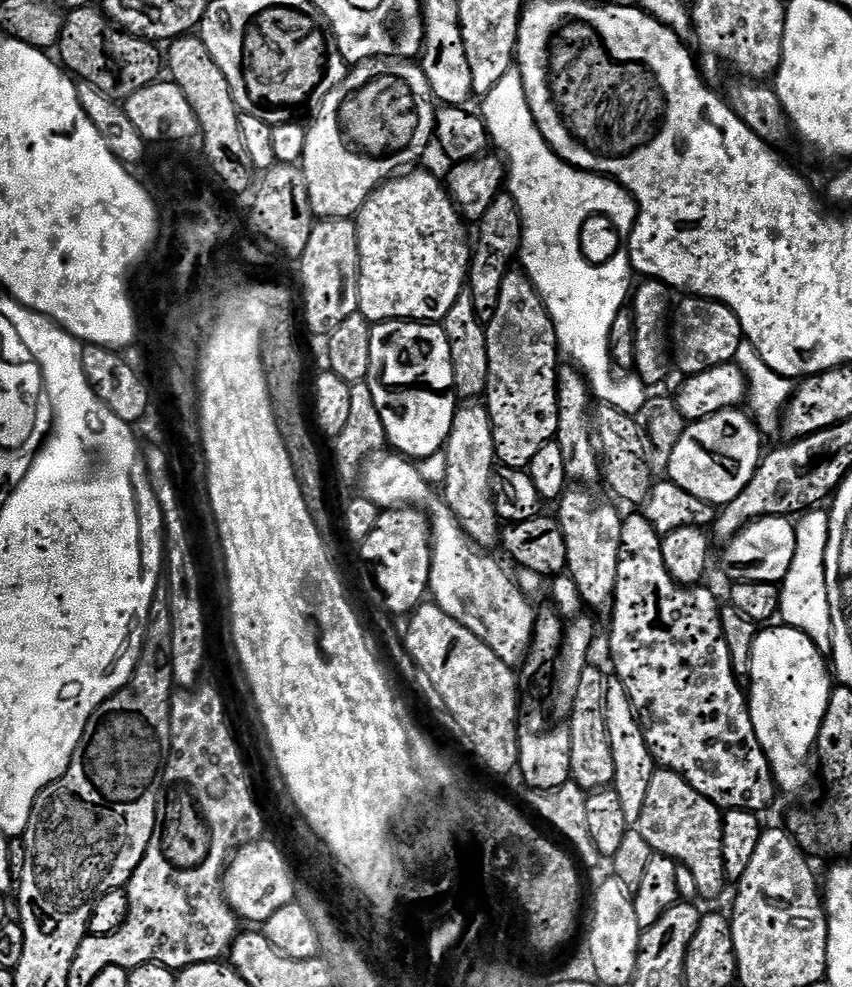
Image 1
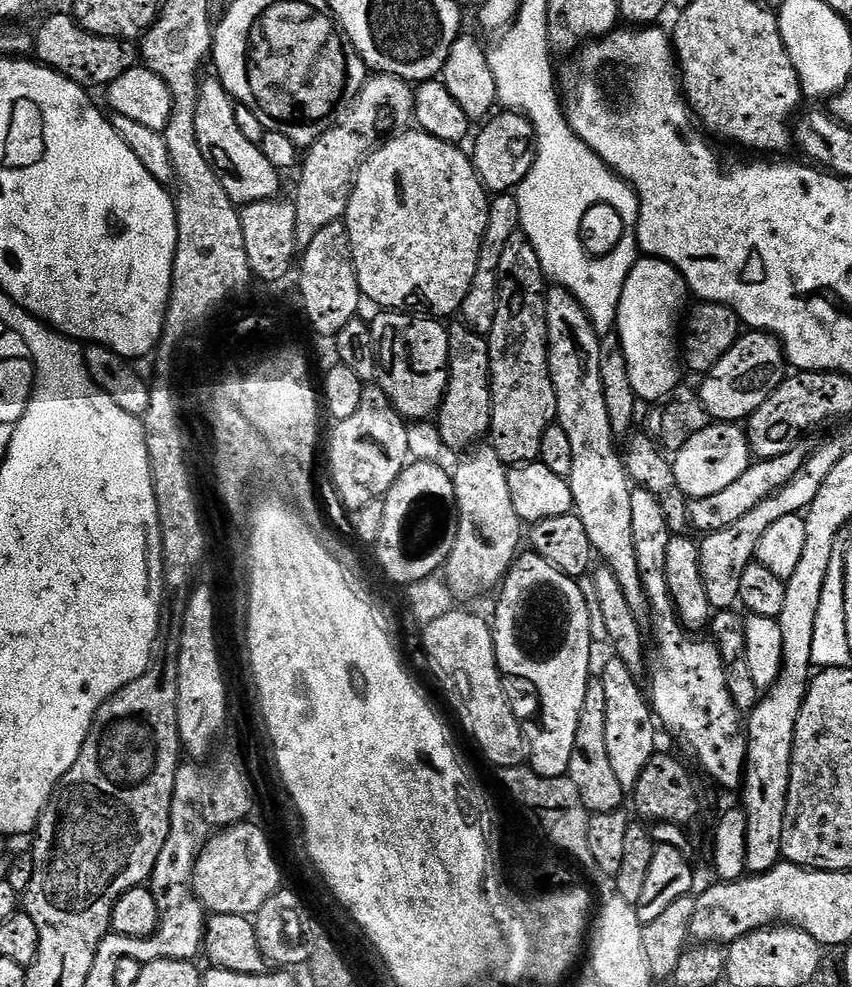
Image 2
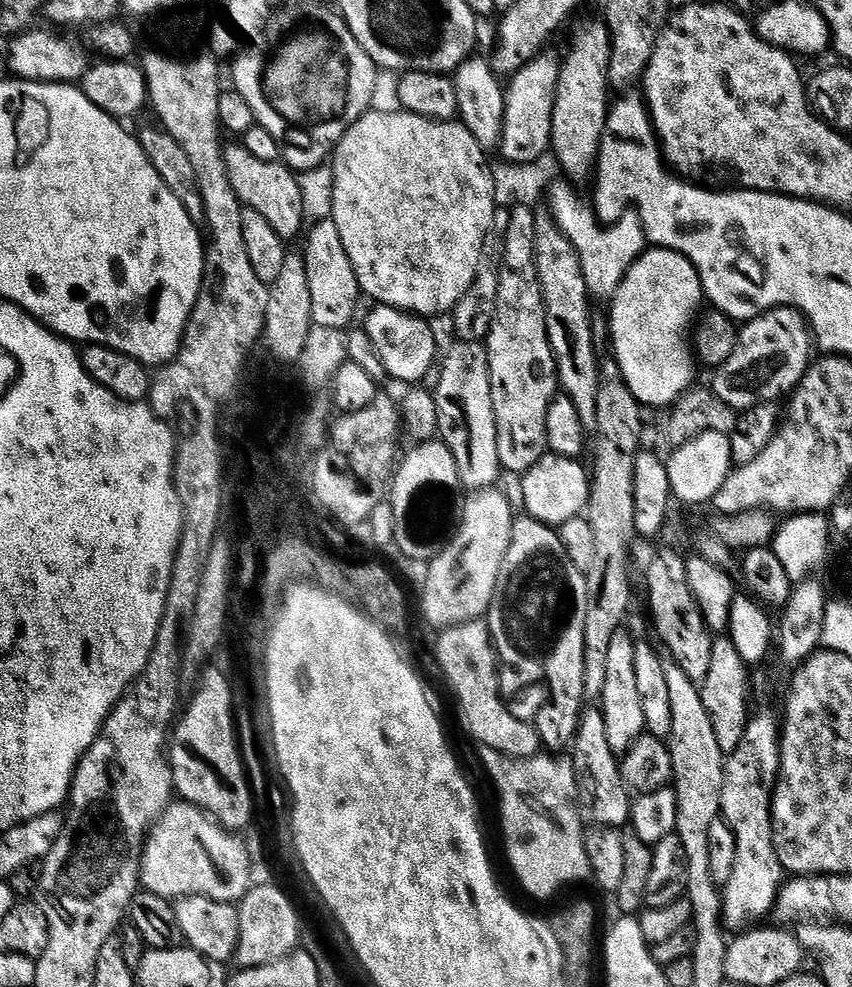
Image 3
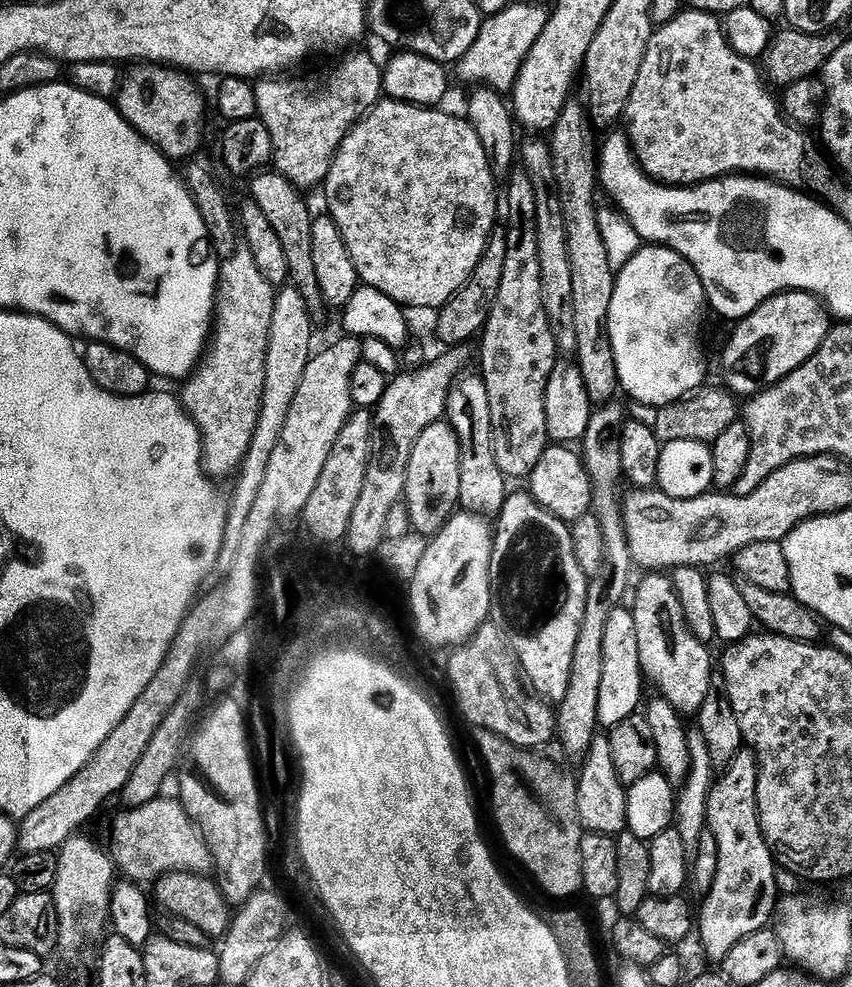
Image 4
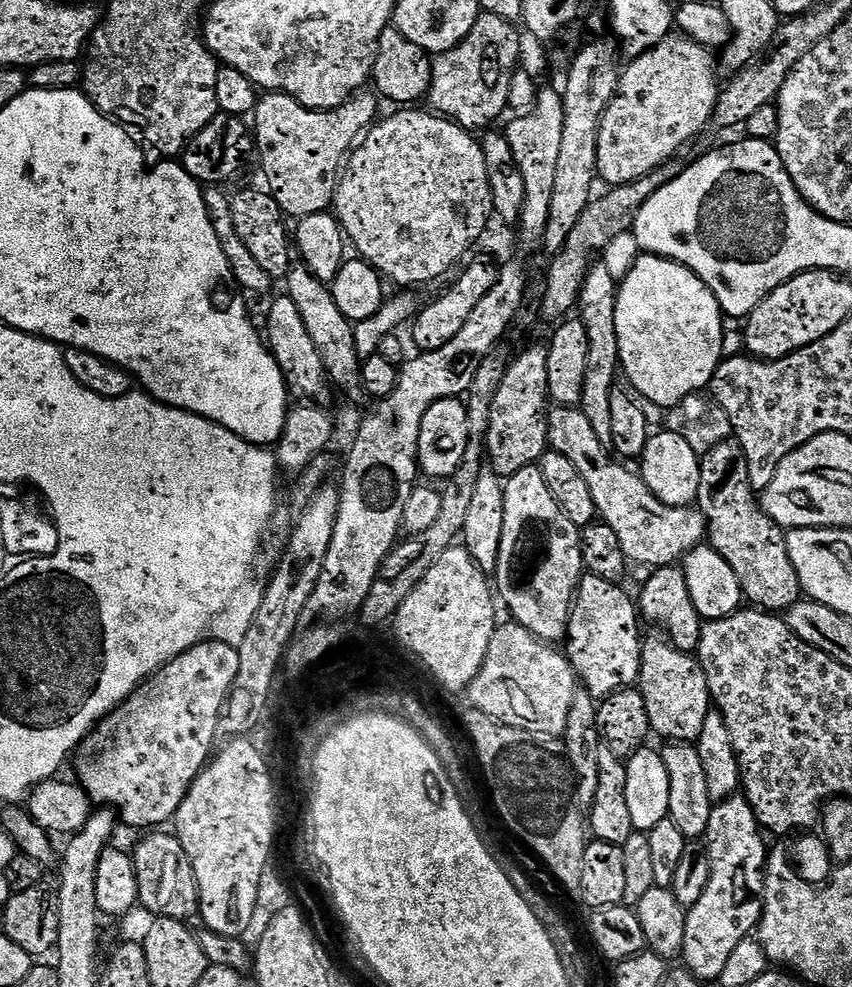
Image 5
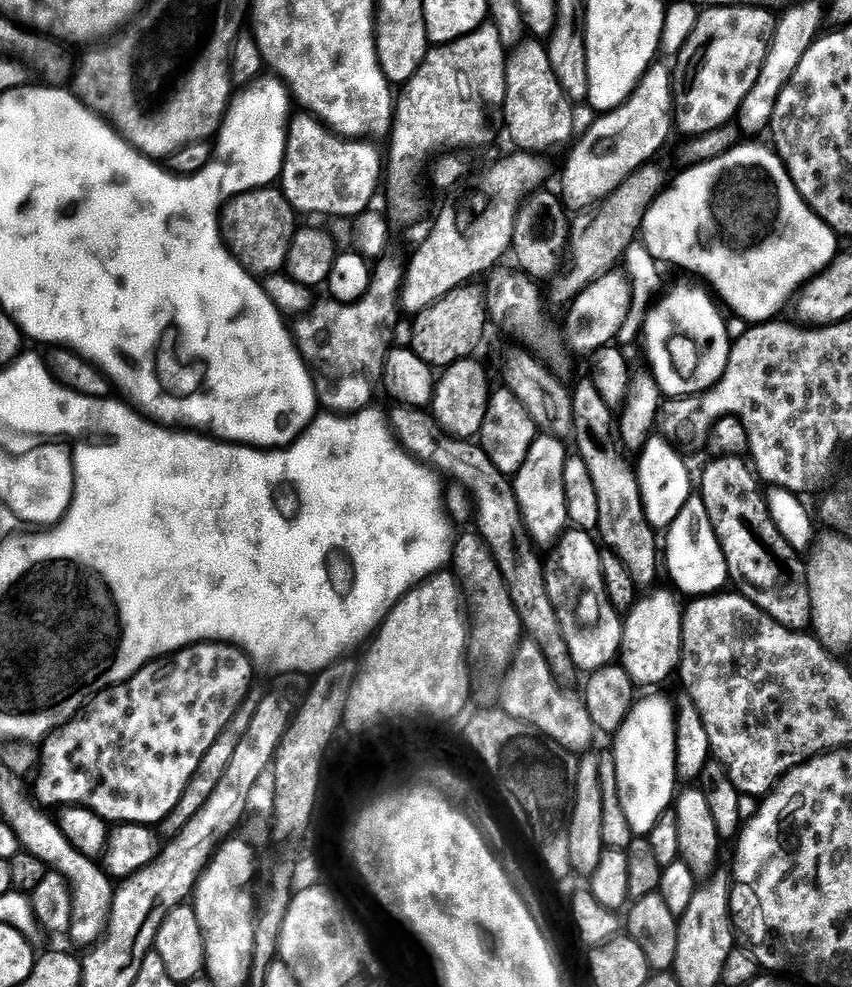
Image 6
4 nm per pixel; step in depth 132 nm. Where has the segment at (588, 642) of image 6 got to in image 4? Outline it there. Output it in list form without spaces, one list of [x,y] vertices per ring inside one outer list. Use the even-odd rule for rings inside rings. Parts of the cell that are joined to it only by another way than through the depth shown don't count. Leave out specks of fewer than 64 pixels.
[[[617,606],[606,622],[606,638],[602,642],[602,690],[598,698],[599,727],[610,730],[618,722],[637,715],[640,704],[639,696],[645,688],[644,673],[640,670],[638,658],[638,630],[634,630],[632,609]]]

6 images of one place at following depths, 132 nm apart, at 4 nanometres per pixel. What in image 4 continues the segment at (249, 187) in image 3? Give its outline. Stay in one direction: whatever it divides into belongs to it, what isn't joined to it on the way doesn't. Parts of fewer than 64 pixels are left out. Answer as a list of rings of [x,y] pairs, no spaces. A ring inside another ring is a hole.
[[[275,170],[261,171],[253,175],[250,182],[250,199],[261,207],[262,214],[266,214],[270,226],[274,226],[278,239],[282,241],[282,251],[286,254],[286,263],[290,269],[288,278],[291,287],[296,288],[298,294],[302,294],[310,314],[314,318],[319,317],[319,312],[325,311],[326,305],[322,290],[318,286],[318,269],[314,266],[314,212],[308,209],[308,204],[304,201],[305,193]]]

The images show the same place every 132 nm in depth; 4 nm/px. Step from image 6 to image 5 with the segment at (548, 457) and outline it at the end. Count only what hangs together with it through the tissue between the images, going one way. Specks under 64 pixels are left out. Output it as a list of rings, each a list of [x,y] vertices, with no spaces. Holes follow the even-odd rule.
[[[538,466],[518,470],[518,474],[507,477],[504,484],[504,529],[500,547],[498,592],[504,595],[512,611],[511,619],[533,632],[540,640],[560,642],[568,635],[568,620],[572,617],[580,581],[586,572],[581,533],[581,529],[576,528],[570,518],[566,518],[554,494],[550,494],[550,486],[546,486],[546,478]]]

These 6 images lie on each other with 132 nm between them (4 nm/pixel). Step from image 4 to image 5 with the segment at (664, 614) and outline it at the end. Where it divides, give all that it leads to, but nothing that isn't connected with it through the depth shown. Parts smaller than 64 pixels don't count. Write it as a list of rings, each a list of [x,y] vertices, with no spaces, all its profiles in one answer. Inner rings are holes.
[[[645,639],[640,650],[638,691],[646,702],[646,714],[650,714],[652,732],[665,736],[665,741],[668,742],[696,742],[702,734],[708,713],[714,708],[708,678],[695,655],[682,652],[671,642],[661,640]]]

